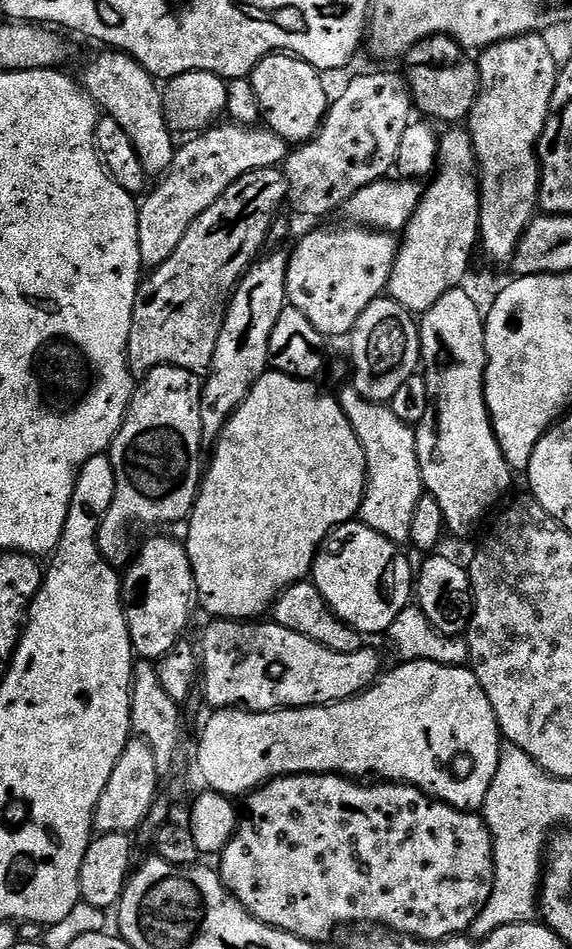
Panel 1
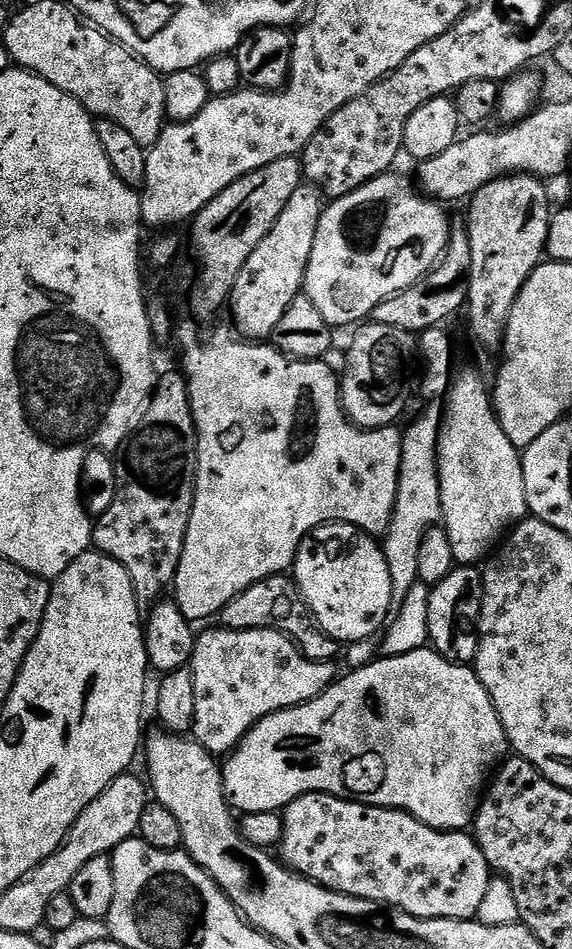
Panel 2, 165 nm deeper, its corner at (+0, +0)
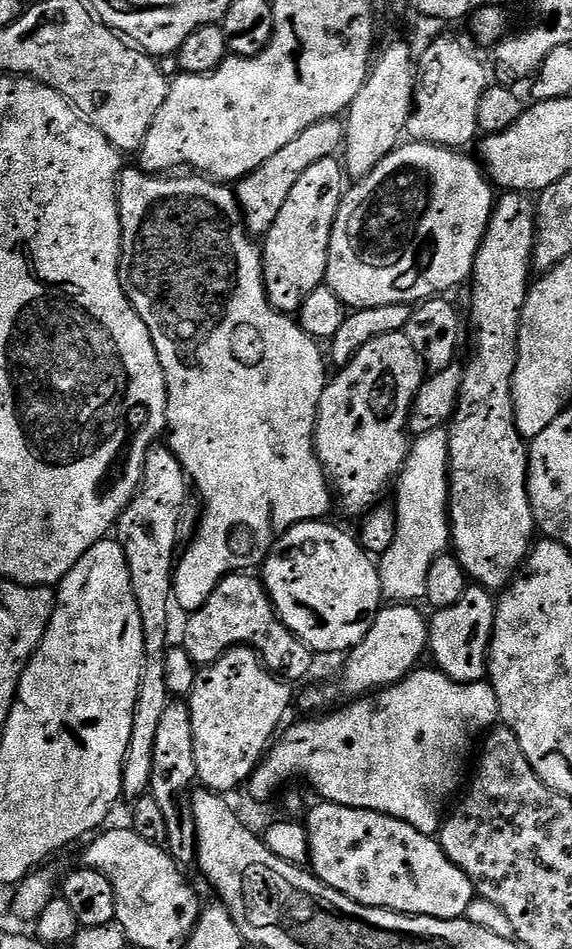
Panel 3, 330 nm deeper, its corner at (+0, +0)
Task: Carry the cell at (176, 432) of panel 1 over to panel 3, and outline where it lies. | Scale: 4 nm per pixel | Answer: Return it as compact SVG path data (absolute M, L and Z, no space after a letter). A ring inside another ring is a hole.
M153 446L147 449L144 455L144 476L140 480L140 486L136 490L136 496L126 506L126 510L120 516L116 522L114 529L114 539L122 546L122 550L126 554L126 562L130 566L130 582L134 586L134 598L138 602L138 614L142 614L142 630L144 631L144 673L140 679L140 685L138 686L138 702L134 706L134 730L130 730L130 746L126 750L126 758L124 759L124 769L122 770L122 796L125 801L135 802L145 795L151 789L152 786L152 771L154 770L154 741L158 731L158 725L160 719L162 719L162 713L166 711L166 706L170 703L170 697L168 694L168 687L166 686L166 654L170 647L170 641L168 641L168 623L172 620L172 612L174 613L174 597L172 595L172 573L174 571L174 565L178 559L178 547L176 543L180 540L180 515L184 512L184 503L188 500L188 488L190 492L190 481L188 475L184 473L184 468L178 462L178 458L172 452L172 449L167 446Z

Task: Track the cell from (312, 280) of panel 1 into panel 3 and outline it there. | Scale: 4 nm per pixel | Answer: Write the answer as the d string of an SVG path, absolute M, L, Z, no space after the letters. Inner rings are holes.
M404 142L397 151L388 155L368 176L359 177L350 190L345 191L344 200L334 222L334 230L330 234L330 258L328 259L328 275L326 287L338 294L345 309L374 308L377 304L407 304L415 306L425 298L436 298L447 288L456 288L460 283L467 281L472 275L472 261L480 249L480 238L488 228L490 209L494 204L494 196L488 193L490 181L487 175L482 174L482 168L475 159L464 160L465 153L460 150L442 150L436 144L422 144L419 142Z

